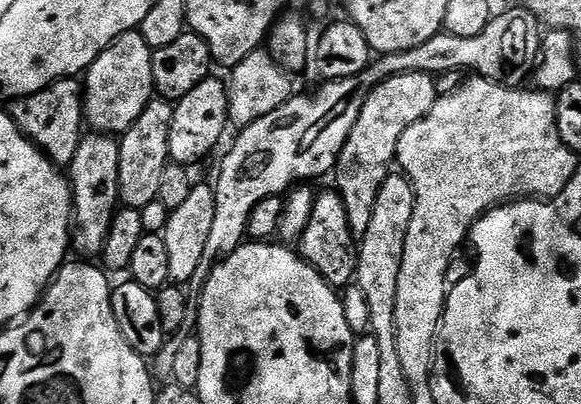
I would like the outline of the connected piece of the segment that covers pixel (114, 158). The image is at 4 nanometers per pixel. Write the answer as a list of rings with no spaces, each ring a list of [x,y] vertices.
[[[96,131],[82,136],[79,151],[68,166],[67,176],[73,186],[73,210],[75,228],[71,233],[71,245],[82,258],[97,259],[105,252],[105,244],[113,223],[113,215],[119,208],[119,155],[121,146],[118,138]]]

